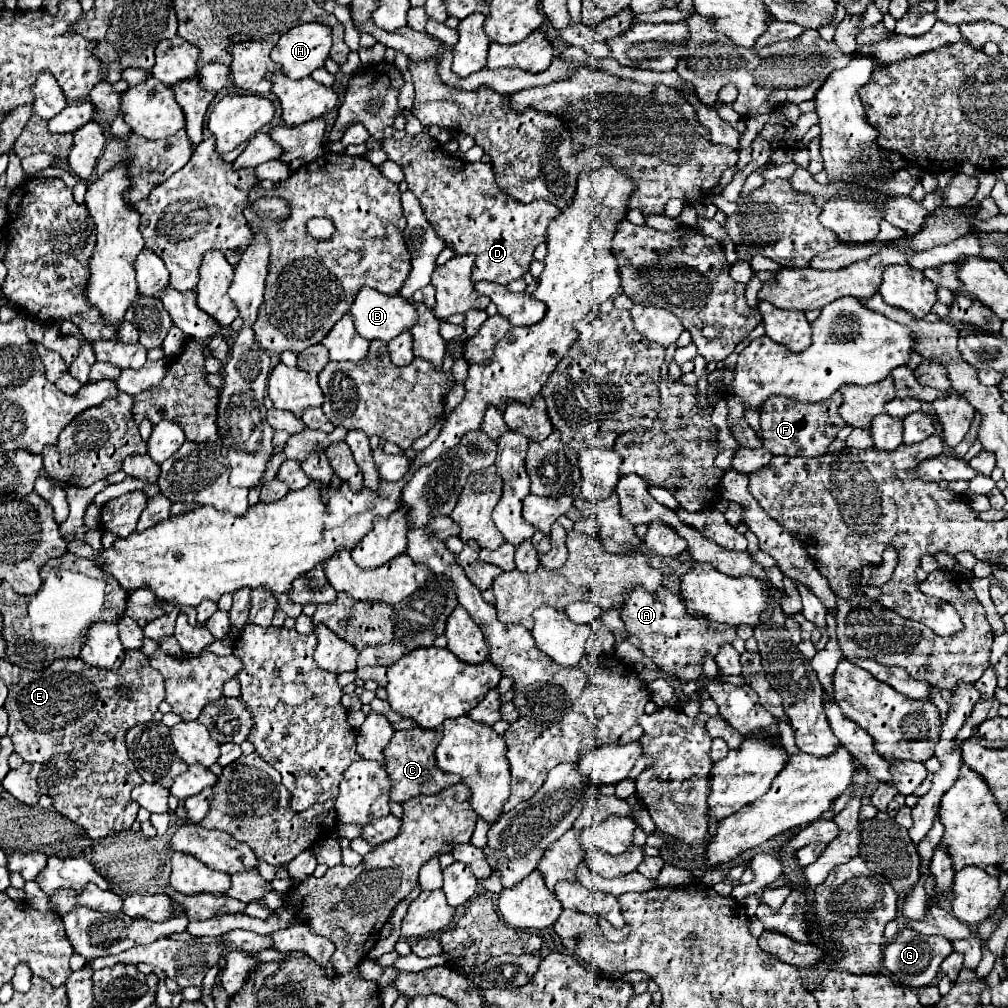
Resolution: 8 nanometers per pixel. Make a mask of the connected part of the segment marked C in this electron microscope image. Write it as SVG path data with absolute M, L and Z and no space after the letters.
M398 730L394 732L388 748L386 748L386 772L390 778L390 800L402 804L404 800L418 796L418 794L436 794L444 790L446 786L452 786L460 782L454 774L446 774L436 768L434 764L434 750L440 742L440 736L436 730Z

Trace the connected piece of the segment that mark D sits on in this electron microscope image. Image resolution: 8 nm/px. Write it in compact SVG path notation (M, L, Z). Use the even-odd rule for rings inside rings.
M426 132L406 136L400 142L382 140L382 148L388 154L388 160L402 166L408 190L420 200L424 216L438 236L442 236L456 254L476 256L470 276L472 282L490 280L508 284L528 272L534 248L540 242L546 242L546 228L560 214L558 208L546 200L534 200L530 204L514 200L496 184L492 164L466 162L446 154Z

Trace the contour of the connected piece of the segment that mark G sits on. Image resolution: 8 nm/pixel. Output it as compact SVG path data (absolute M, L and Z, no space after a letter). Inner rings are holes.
M904 928L898 932L898 936L886 946L884 950L884 968L896 976L900 984L910 984L910 986L926 986L932 984L942 960L952 952L952 944L946 942L940 936L922 936L920 932L914 932L912 928Z

